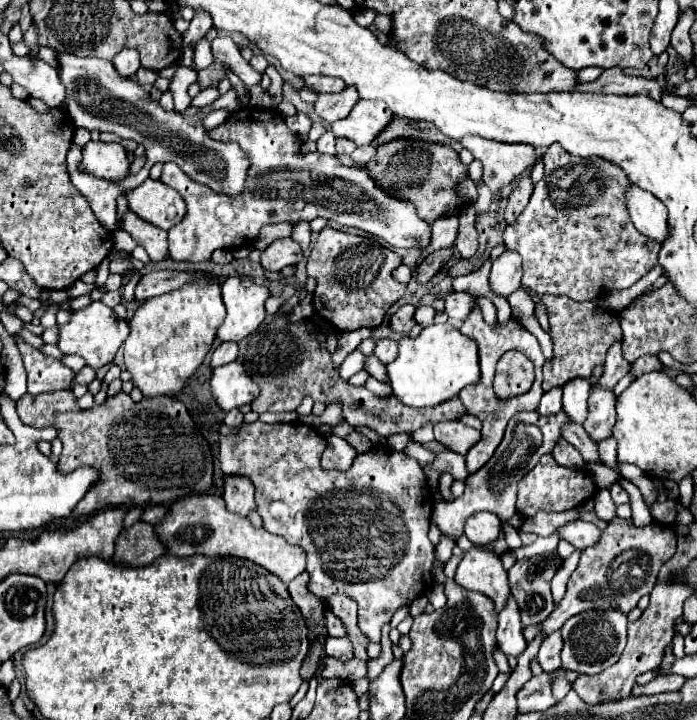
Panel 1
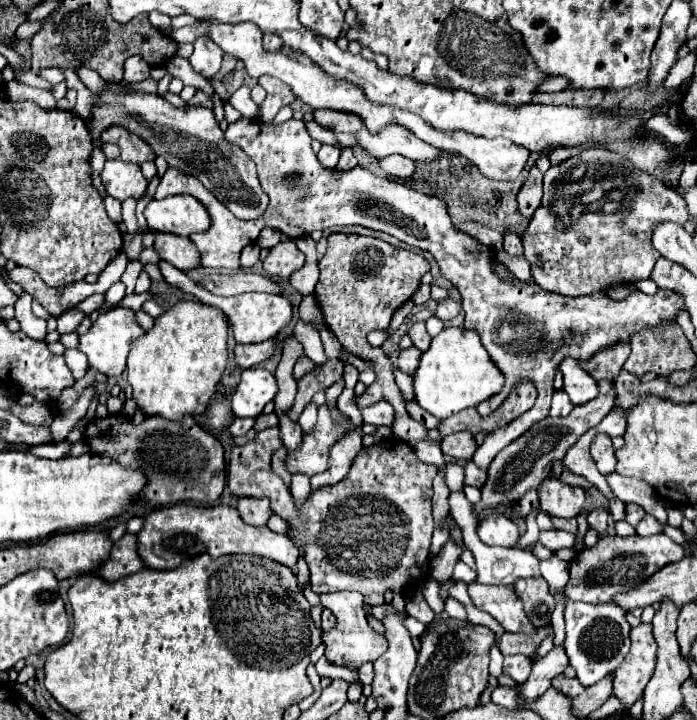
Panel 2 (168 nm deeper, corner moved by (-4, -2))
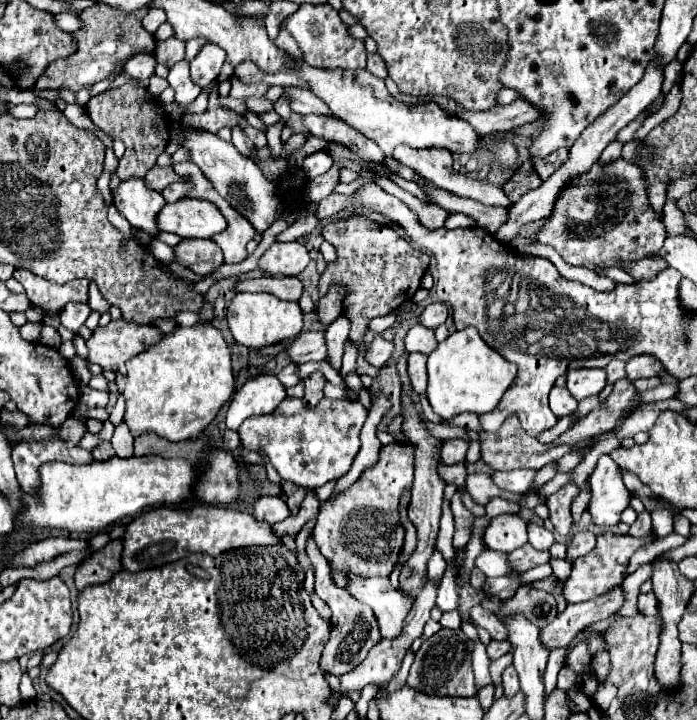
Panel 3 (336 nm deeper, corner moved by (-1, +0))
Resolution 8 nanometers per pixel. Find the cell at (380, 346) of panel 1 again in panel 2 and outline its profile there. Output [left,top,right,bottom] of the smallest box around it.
[399,346,421,376]

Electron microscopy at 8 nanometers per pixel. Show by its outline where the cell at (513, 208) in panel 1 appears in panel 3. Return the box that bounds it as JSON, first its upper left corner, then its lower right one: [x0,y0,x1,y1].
[504,160,542,202]

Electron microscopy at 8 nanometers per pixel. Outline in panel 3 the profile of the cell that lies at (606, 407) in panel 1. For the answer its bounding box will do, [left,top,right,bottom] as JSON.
[588,456,632,524]

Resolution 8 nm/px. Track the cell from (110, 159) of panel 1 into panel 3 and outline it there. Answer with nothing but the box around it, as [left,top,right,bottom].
[114,178,166,236]

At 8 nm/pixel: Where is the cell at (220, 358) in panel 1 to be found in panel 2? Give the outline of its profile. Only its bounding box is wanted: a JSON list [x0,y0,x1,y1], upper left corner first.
[235,340,277,368]

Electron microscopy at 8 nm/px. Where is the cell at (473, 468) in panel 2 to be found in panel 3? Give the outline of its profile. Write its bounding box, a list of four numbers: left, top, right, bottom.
[490,470,536,494]

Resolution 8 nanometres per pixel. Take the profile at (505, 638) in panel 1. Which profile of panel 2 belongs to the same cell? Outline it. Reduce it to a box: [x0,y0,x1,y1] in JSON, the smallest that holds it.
[503,656,531,684]

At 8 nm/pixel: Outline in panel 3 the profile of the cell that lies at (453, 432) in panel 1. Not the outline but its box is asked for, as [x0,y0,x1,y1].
[442,438,468,464]

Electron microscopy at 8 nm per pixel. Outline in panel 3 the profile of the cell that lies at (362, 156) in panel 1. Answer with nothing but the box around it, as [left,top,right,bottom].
[416,182,506,234]

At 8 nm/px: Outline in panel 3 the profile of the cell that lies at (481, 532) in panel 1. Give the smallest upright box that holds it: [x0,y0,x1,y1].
[482,514,528,554]

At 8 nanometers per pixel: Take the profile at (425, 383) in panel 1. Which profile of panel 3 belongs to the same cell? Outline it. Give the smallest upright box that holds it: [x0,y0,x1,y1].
[426,328,516,418]

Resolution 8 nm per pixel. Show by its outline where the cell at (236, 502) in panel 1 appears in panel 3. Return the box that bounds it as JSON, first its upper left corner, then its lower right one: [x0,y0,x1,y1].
[254,496,290,524]

